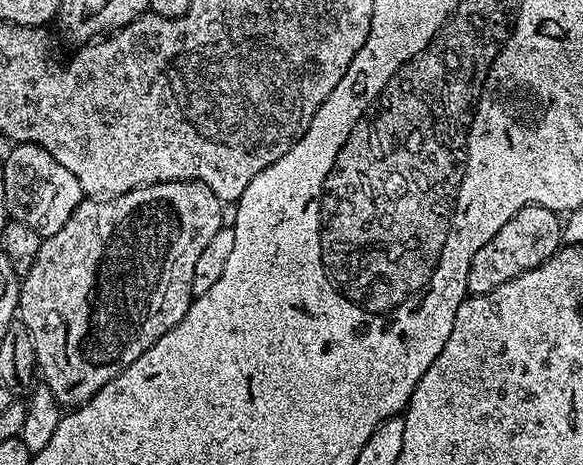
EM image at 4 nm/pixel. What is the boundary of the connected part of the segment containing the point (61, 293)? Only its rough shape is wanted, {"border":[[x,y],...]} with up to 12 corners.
{"border":[[199,181],[84,199],[17,317],[60,407],[181,323]]}

